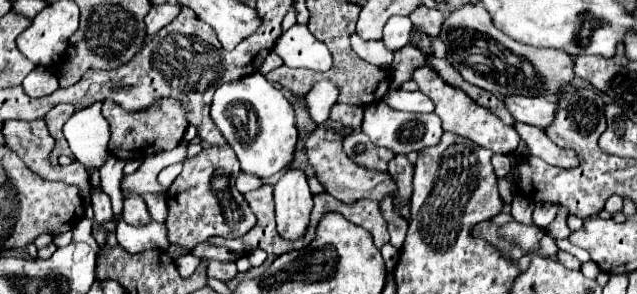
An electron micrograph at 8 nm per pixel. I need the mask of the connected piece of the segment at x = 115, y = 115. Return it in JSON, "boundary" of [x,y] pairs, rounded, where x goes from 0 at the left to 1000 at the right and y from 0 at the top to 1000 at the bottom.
{"boundary":[[[165,340],[159,381],[174,429],[174,476],[168,497],[171,524],[190,544],[228,537],[253,510],[272,510],[287,476],[287,456],[297,429],[290,401],[290,374],[284,374],[284,354],[278,340],[253,340],[246,347],[246,361],[237,361],[234,374],[218,374],[218,381],[190,374],[190,361],[184,361],[181,347]]]}

